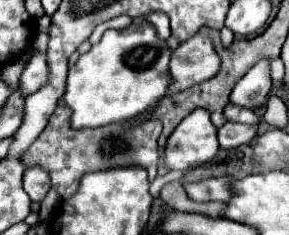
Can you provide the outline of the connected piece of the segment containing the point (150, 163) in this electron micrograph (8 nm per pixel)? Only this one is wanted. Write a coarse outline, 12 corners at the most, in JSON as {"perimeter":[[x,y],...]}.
{"perimeter":[[57,107],[23,165],[69,199],[85,173],[141,165],[157,177],[159,119],[71,129]]}

